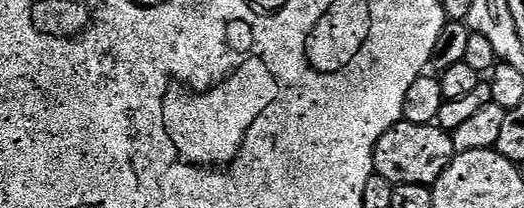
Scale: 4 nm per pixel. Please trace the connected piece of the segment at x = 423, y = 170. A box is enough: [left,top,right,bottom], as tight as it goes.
[375,124,455,186]

